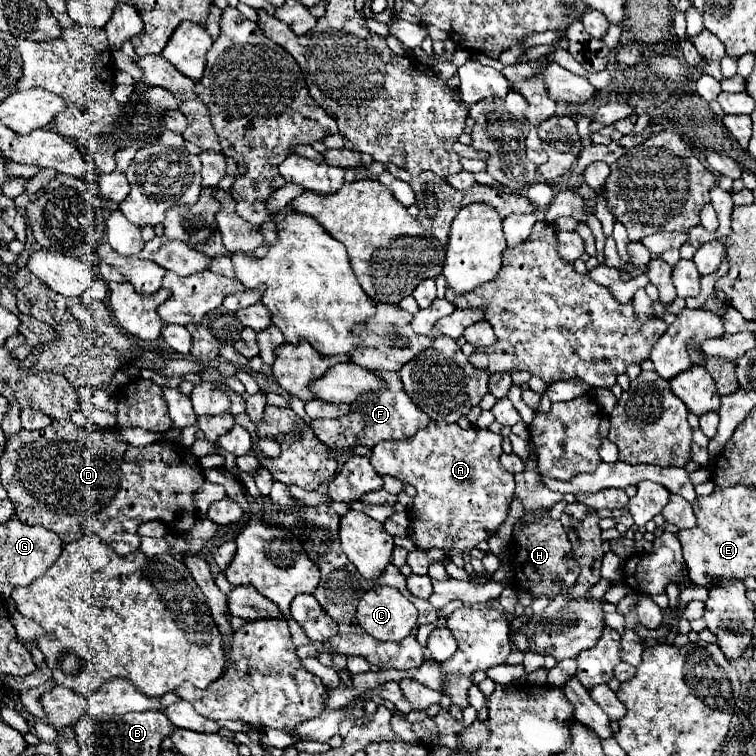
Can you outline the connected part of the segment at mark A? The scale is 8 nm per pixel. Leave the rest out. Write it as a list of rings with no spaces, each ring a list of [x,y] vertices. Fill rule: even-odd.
[[[431,421],[425,429],[419,429],[413,437],[403,441],[381,441],[373,447],[371,465],[379,475],[391,475],[399,481],[405,481],[417,489],[415,505],[411,509],[411,525],[413,525],[413,541],[421,549],[439,547],[445,555],[463,555],[471,551],[477,543],[487,541],[497,527],[505,521],[509,505],[513,501],[515,481],[509,471],[499,463],[503,437],[491,433],[487,429],[461,429],[457,423],[435,423]]]

